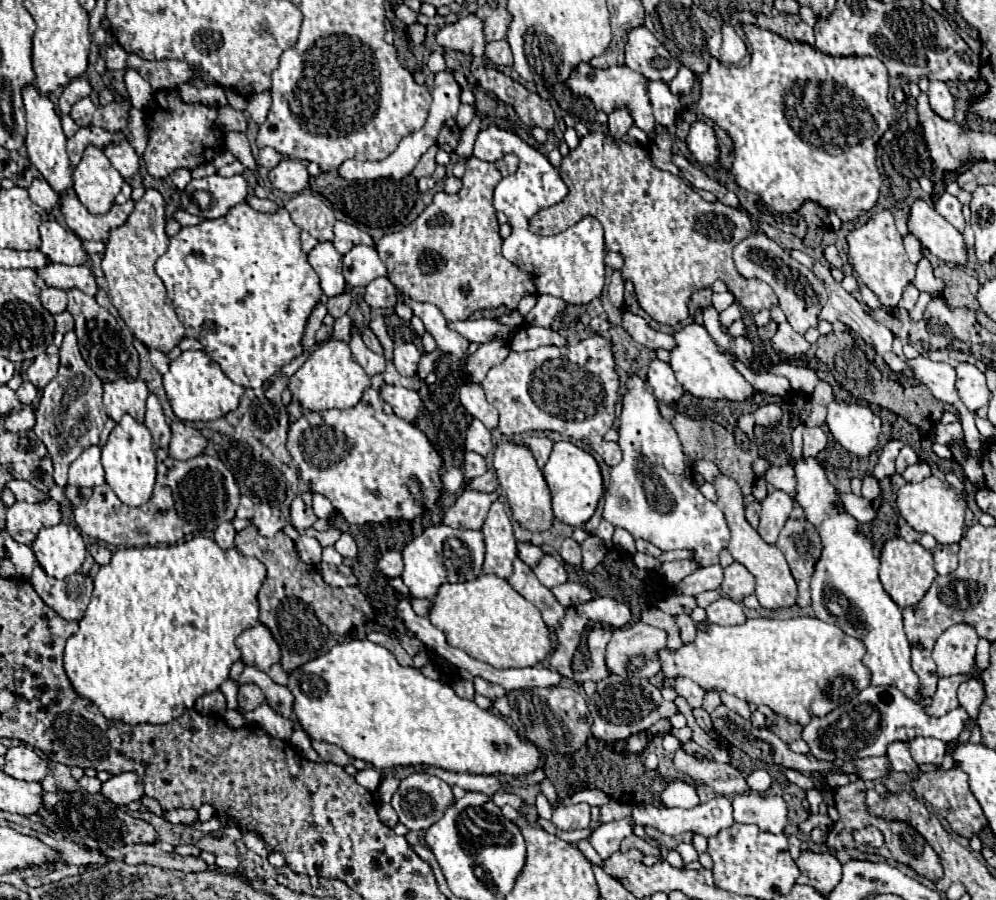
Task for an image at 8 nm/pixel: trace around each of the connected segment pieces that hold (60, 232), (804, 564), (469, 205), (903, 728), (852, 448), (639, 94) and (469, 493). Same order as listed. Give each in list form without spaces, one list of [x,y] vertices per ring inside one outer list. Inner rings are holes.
[[[56,220],[42,222],[40,236],[42,236],[40,250],[50,258],[50,262],[68,266],[86,264],[88,254],[82,246],[82,240],[72,230],[60,226]]]
[[[788,520],[782,528],[776,546],[786,556],[790,570],[794,572],[794,580],[798,584],[798,598],[796,604],[800,608],[810,606],[810,576],[814,570],[814,560],[818,560],[820,552],[820,540],[818,532],[814,532],[814,526],[800,520]]]
[[[514,154],[494,163],[470,156],[462,178],[464,186],[458,194],[436,192],[432,202],[410,226],[386,234],[376,242],[376,250],[388,268],[388,280],[412,300],[438,306],[448,322],[466,320],[478,310],[498,308],[502,304],[514,310],[526,292],[536,292],[530,274],[502,256],[502,238],[492,206],[496,184],[500,178],[516,172],[518,163]]]
[[[868,686],[852,702],[838,706],[830,714],[818,718],[814,716],[802,730],[802,740],[808,744],[808,754],[820,762],[834,760],[856,760],[870,756],[886,756],[892,742],[910,742],[918,736],[932,736],[944,742],[952,742],[960,736],[964,724],[968,722],[966,710],[960,706],[948,714],[934,718],[924,712],[924,708],[906,698],[894,686]]]
[[[832,400],[828,404],[826,424],[842,448],[860,458],[868,456],[876,448],[882,432],[880,418],[868,406],[856,402],[848,404]]]
[[[580,64],[572,74],[570,74],[570,80],[566,80],[566,84],[570,86],[570,90],[578,96],[588,96],[596,110],[604,110],[606,114],[610,114],[614,108],[620,108],[620,106],[628,106],[632,110],[632,118],[634,118],[634,124],[648,132],[648,134],[654,134],[654,128],[656,128],[656,120],[654,120],[654,114],[650,112],[650,100],[646,96],[646,78],[626,66],[610,66],[606,70],[596,70],[592,68],[590,64]]]
[[[464,490],[452,508],[444,514],[444,524],[450,528],[468,528],[482,530],[482,524],[488,516],[490,504],[498,498],[498,492],[484,494],[476,490]]]

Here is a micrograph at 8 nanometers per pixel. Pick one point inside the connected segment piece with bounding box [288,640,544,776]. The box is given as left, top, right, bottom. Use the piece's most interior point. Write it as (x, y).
(357, 696)

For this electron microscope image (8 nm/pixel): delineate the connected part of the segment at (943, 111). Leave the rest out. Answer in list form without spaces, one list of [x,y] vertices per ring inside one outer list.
[[[932,80],[928,88],[928,98],[930,98],[930,108],[944,120],[954,118],[954,96],[950,94],[948,86],[944,82]]]

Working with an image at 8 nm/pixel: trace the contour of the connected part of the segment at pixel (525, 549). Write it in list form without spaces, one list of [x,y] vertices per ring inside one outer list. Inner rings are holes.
[[[518,542],[518,556],[530,566],[536,568],[538,562],[542,560],[542,550],[534,544],[526,544],[526,542]]]

